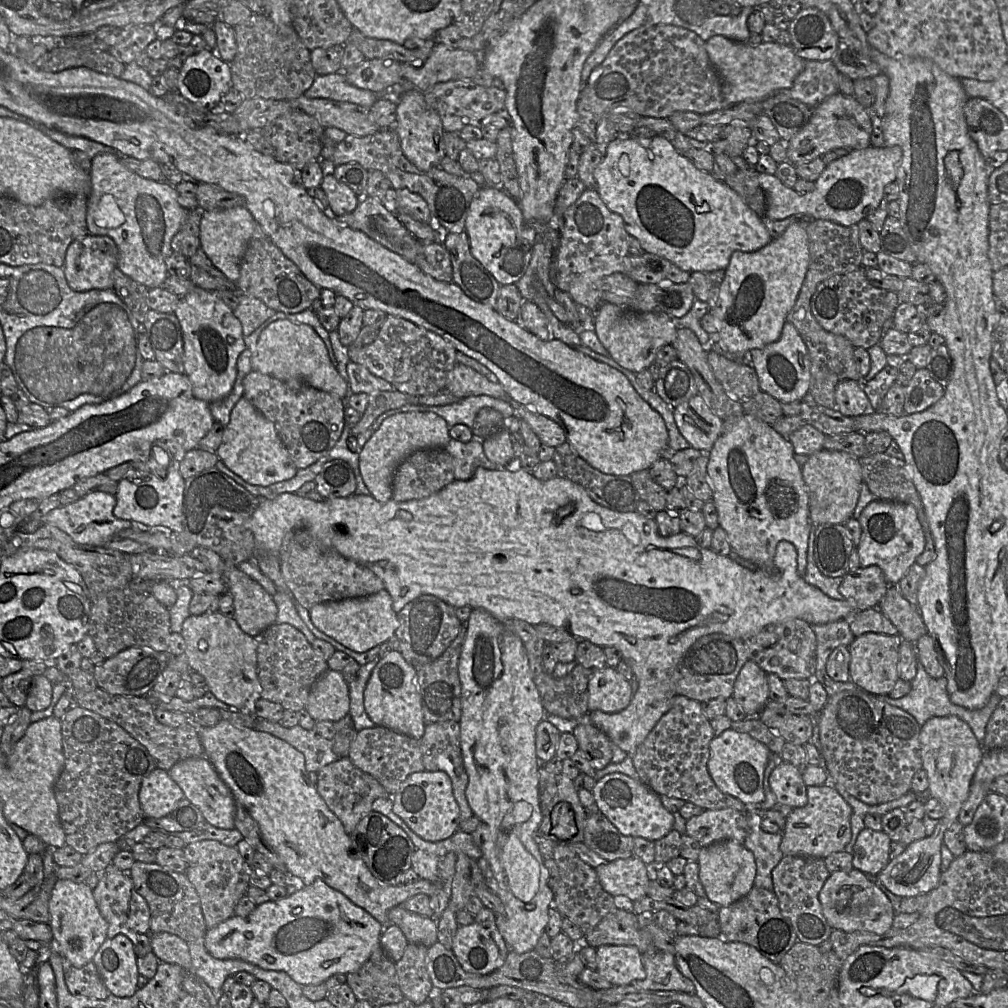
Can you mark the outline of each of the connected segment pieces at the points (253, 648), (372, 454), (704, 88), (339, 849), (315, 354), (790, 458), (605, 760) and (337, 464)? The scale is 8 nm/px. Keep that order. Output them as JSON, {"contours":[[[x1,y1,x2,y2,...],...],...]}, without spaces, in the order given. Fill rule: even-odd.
{"contours":[[[218,611,190,615,180,633,185,641,184,655,190,668,205,678,209,692,244,714,255,714,255,704,261,698,256,638,246,634,233,617]],[[406,412,386,418,359,452,360,473,370,495,380,503,392,498,393,477,398,466,414,452,445,448,451,436,447,422,432,412]],[[674,25,644,26,623,36,610,50,605,60,591,72,577,99,579,120,577,127,603,157,608,144,619,137,610,121,611,111,627,107,642,117,668,118,674,112,692,111,704,114,730,105,723,96,720,77,712,65,705,43,696,33]],[[222,719,214,727,199,726,198,733,204,749,204,756,209,759,222,780,230,788,235,801,241,803,258,822,265,840,285,863,294,888,301,889,320,878,331,888,340,891,354,904,366,910,383,926,389,923,388,911,412,896,417,894,431,896,437,892,440,885,449,886,451,889,457,860,455,852,449,852,440,858,439,883,420,878,413,883,388,886,376,880,364,861,354,851,351,836,344,830,342,822,329,809,315,785,310,781,303,753,288,742,267,732,236,727]],[[289,320,271,323,260,335,251,358,252,370,272,376,285,383,302,382,315,389,335,394,341,399,350,394,349,384,338,373,329,358,324,341,306,324]],[[744,414,723,420,721,434,709,451,707,473,713,490,719,526,727,534,728,542,736,554,754,563,759,569,774,572,777,544,787,540,797,549,797,571,804,578,811,531,809,495,802,476,802,466,794,458,792,443,770,424,753,415]],[[580,724,574,728,573,735,579,748,596,771,611,763,611,740,595,725]],[[342,459,326,463,314,482,324,499,351,496,357,487,352,467]]]}

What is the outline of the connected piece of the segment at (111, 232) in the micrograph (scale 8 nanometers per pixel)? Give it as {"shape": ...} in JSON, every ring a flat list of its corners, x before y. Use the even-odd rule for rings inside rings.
{"shape":[[105,152,92,159,89,173,90,194,87,199,89,234,110,237,118,248,117,267,134,281,148,289,159,288,167,278,166,259,173,253,171,241,184,224,187,212,177,201,175,186,168,182,145,179,127,169,118,153]]}

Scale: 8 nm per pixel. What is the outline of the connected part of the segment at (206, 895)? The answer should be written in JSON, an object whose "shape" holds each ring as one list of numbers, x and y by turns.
{"shape":[[203,840,183,848,187,860,185,875,194,886,208,929,213,928,235,914,239,900,250,886,250,866,239,853,237,846,226,846,216,840]]}

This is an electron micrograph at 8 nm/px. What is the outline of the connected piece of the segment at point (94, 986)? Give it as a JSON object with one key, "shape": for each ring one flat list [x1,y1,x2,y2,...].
{"shape":[[93,962,81,968,66,964,64,978,69,992,74,996,104,1000,111,995]]}

